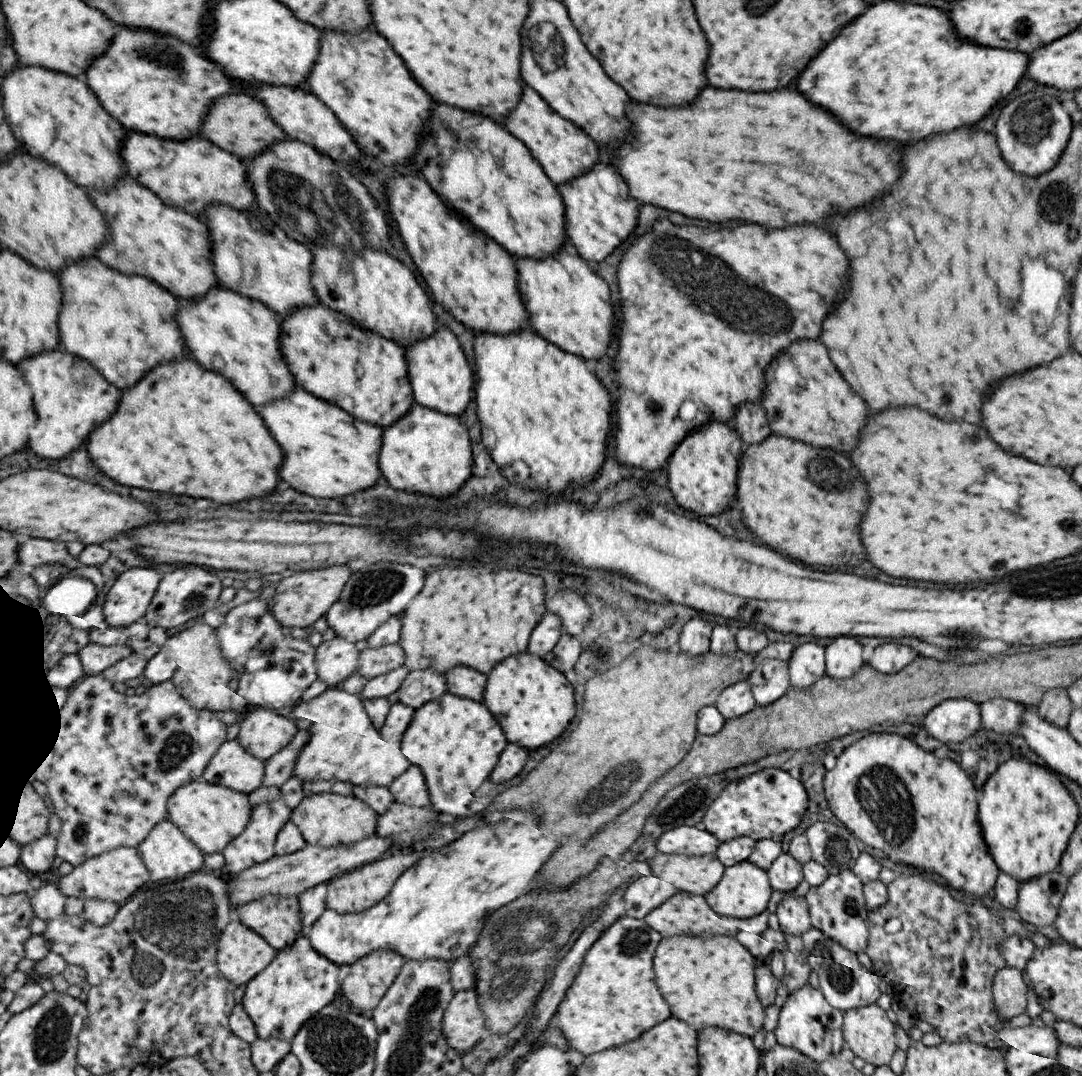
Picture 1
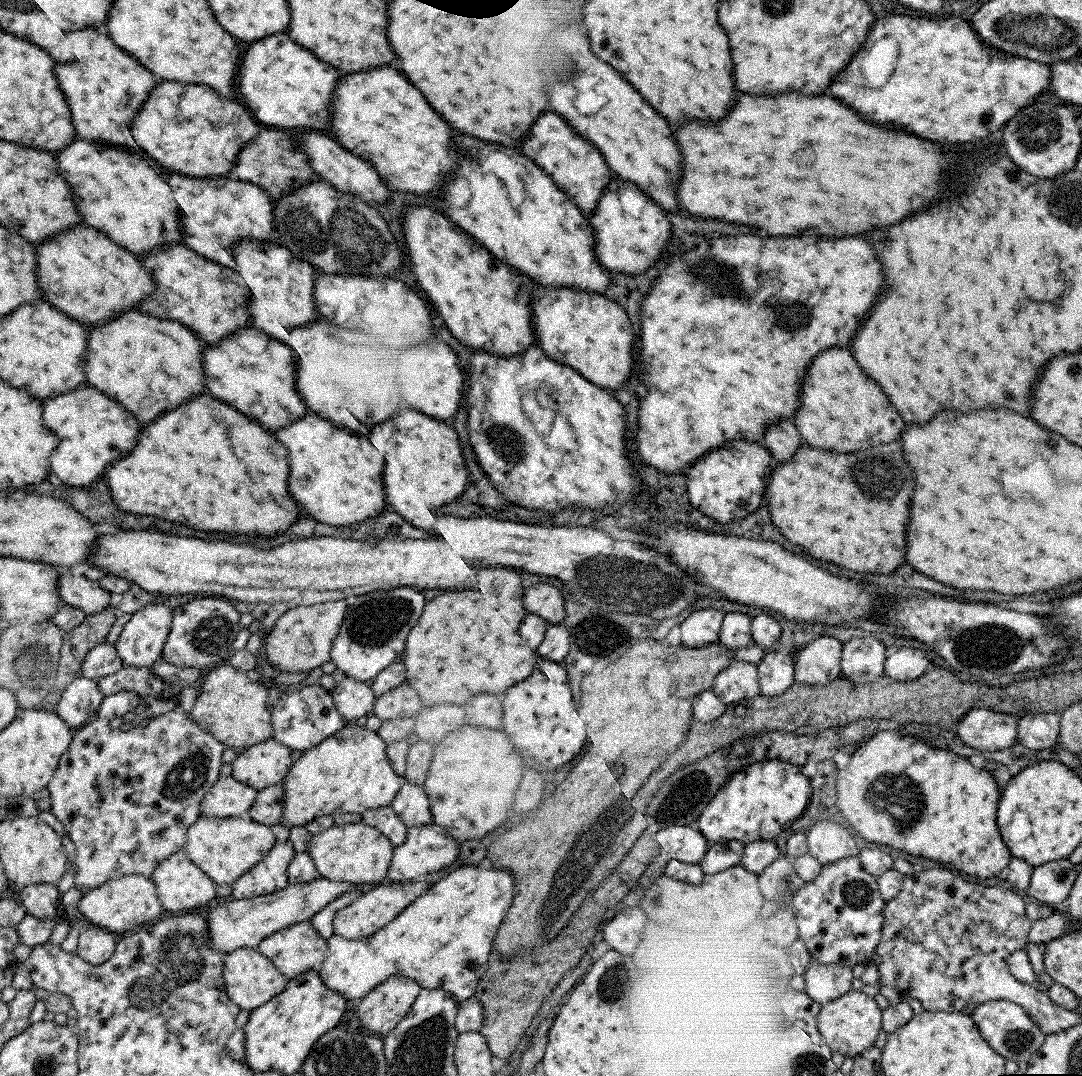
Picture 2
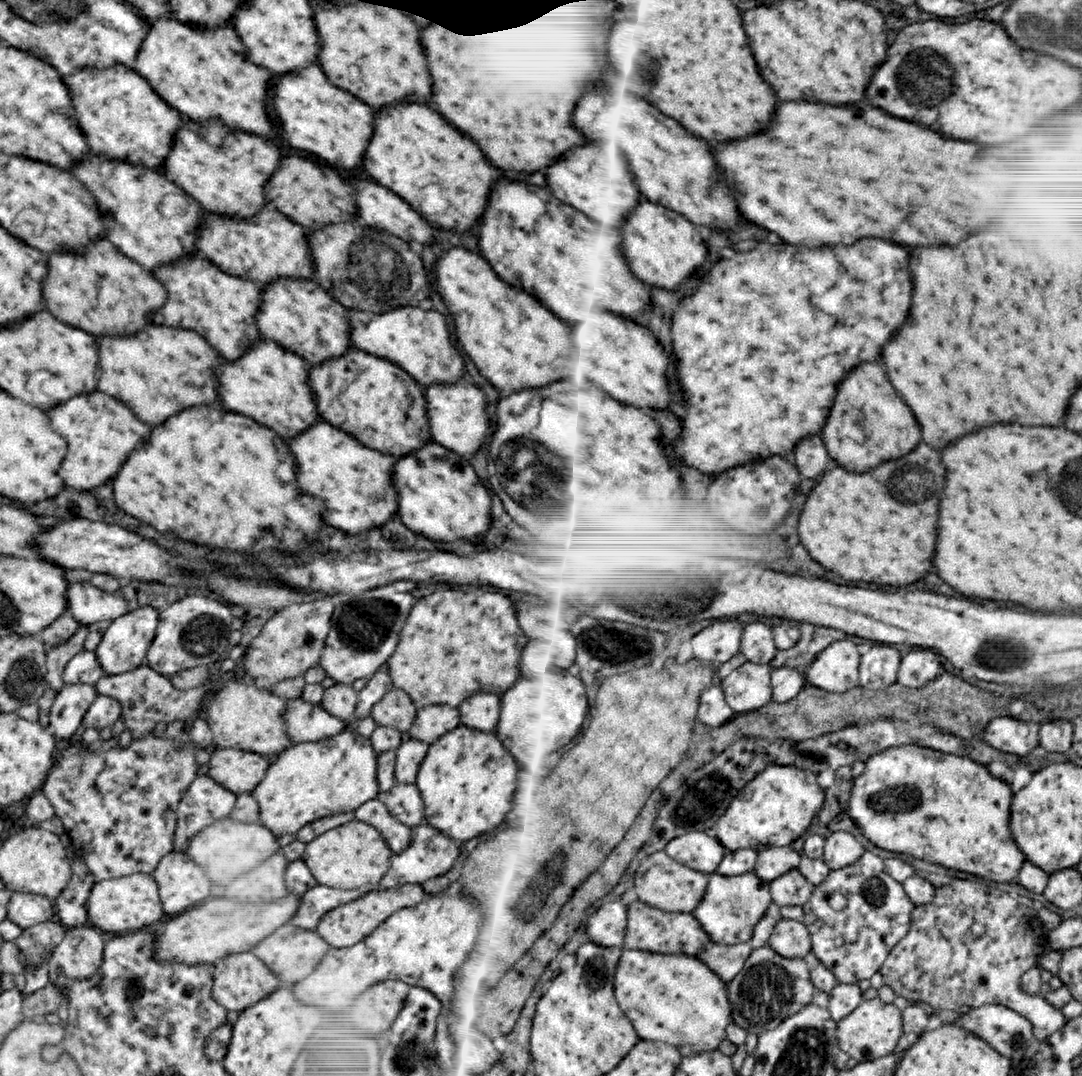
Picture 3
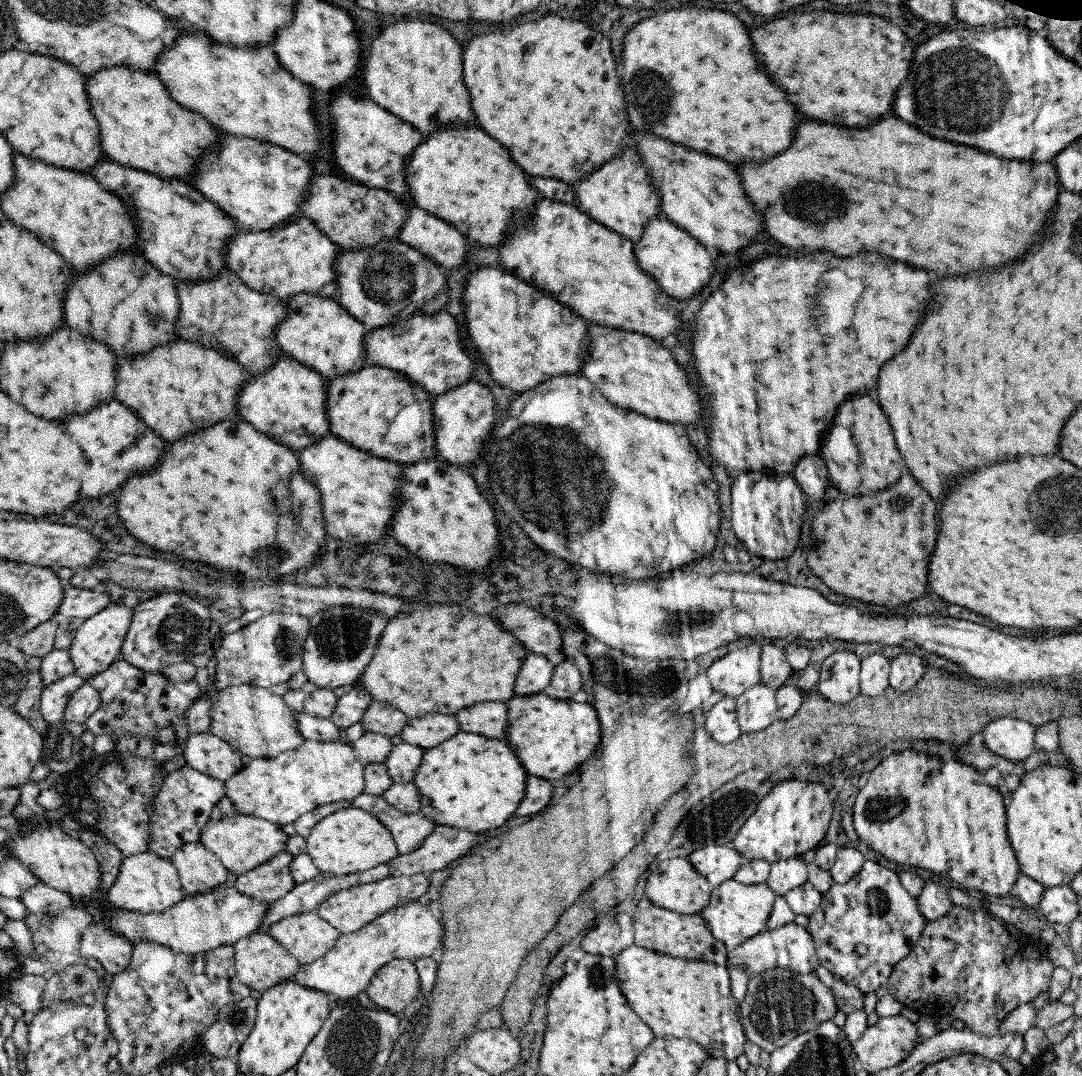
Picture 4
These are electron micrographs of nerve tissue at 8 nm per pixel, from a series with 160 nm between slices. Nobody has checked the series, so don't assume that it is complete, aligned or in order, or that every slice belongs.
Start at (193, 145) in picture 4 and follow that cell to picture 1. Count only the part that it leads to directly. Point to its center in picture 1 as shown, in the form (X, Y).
(53, 27)

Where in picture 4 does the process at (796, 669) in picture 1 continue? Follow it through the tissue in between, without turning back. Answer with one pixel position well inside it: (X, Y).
(839, 677)

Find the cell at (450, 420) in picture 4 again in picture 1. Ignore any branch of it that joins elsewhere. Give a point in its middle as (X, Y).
(438, 376)

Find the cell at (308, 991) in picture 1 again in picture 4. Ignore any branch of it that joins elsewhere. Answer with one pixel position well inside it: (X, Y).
(288, 1017)

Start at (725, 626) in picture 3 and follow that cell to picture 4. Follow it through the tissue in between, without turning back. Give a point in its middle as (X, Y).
(733, 675)

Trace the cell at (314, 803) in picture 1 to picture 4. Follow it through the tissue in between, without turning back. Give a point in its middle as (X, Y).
(352, 841)

